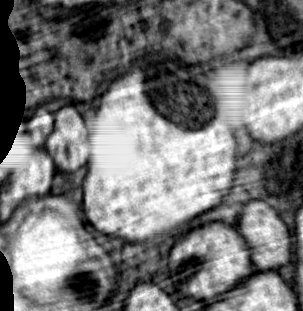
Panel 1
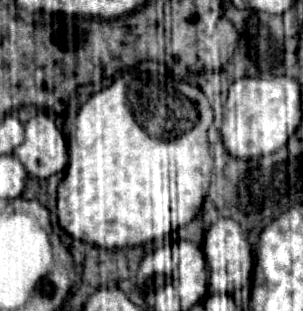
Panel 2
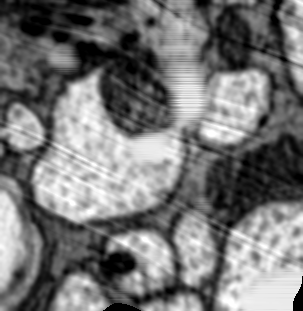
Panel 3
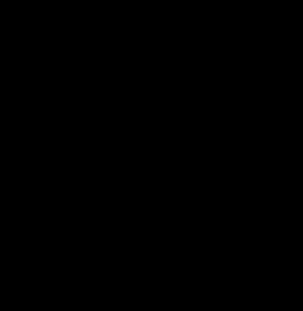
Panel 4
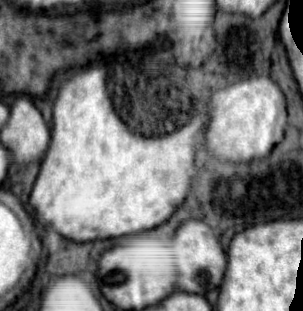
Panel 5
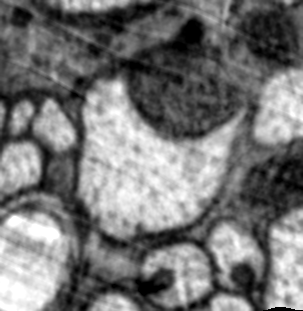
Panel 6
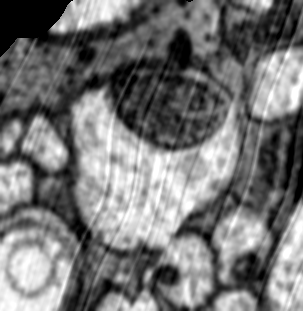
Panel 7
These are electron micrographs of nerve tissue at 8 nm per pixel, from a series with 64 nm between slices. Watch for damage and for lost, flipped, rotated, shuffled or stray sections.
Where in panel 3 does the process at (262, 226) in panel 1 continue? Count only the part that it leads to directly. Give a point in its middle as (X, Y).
(199, 256)

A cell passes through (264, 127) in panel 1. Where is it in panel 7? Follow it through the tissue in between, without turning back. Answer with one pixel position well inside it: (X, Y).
(285, 80)

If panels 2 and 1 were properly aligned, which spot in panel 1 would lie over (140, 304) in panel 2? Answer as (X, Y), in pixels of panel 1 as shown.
(172, 293)

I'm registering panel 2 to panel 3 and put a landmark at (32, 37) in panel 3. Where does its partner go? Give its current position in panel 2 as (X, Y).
(68, 48)

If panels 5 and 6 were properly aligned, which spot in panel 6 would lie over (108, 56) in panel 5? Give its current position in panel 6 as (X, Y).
(131, 66)

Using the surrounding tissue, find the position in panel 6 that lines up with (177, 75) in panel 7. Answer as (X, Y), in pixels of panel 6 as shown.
(191, 57)

